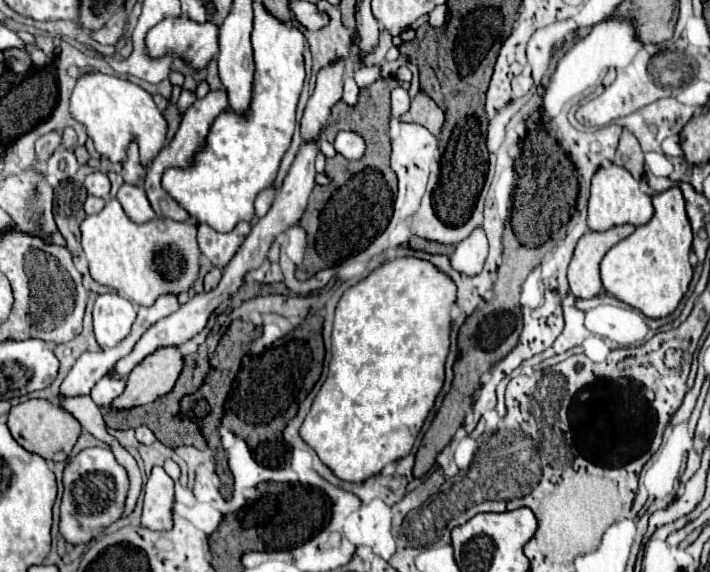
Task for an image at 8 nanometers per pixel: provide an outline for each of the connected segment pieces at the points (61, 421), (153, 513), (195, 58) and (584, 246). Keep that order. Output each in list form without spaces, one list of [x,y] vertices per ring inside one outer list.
[[[27,400],[23,404],[17,404],[9,412],[9,430],[11,436],[29,452],[35,452],[43,456],[49,462],[67,460],[71,448],[75,446],[77,438],[81,436],[81,424],[79,420],[69,414],[63,406],[51,404],[49,400]]]
[[[155,466],[147,484],[143,498],[143,518],[141,526],[161,532],[171,530],[171,508],[173,508],[173,480],[161,466]]]
[[[167,18],[161,24],[157,24],[155,28],[149,30],[147,34],[147,52],[151,56],[163,56],[163,54],[171,54],[171,56],[179,56],[183,60],[187,60],[193,68],[205,68],[207,62],[219,52],[219,30],[217,24],[207,20],[207,22],[193,22],[187,18]]]
[[[623,224],[609,228],[605,232],[587,232],[581,236],[575,248],[575,256],[571,259],[567,280],[569,292],[575,298],[593,298],[601,292],[601,278],[599,278],[599,262],[607,254],[611,246],[619,240],[627,238],[635,226]]]

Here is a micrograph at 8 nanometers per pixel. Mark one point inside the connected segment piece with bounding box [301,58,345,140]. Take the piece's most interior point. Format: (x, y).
(329, 88)

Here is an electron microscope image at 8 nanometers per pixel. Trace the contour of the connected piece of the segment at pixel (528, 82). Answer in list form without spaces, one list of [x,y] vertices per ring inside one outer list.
[[[527,70],[527,72],[519,74],[519,76],[515,76],[511,86],[513,86],[513,94],[515,94],[515,98],[521,98],[521,96],[525,96],[525,94],[531,90],[531,86],[533,86],[533,78],[531,78],[531,72]]]

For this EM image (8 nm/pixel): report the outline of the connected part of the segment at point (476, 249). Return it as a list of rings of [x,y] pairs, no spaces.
[[[477,228],[469,238],[459,242],[455,252],[451,254],[451,266],[453,270],[467,274],[467,276],[477,276],[483,270],[483,264],[487,260],[487,238],[481,228]]]

